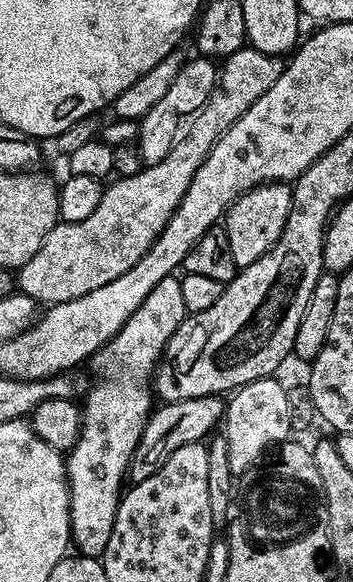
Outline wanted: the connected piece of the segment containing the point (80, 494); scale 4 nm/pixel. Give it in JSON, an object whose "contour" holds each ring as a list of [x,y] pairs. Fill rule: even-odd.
{"contour":[[[176,275],[163,278],[163,282],[159,282],[159,286],[155,286],[155,290],[151,290],[151,294],[147,294],[147,298],[143,298],[143,304],[125,322],[117,334],[104,344],[98,352],[94,353],[88,361],[87,368],[93,371],[93,376],[97,381],[89,388],[89,393],[85,396],[85,404],[80,405],[81,409],[81,432],[77,436],[75,446],[70,448],[65,456],[65,476],[69,480],[69,534],[71,544],[80,555],[100,557],[105,553],[107,546],[107,538],[111,538],[111,530],[115,526],[115,514],[117,507],[121,505],[123,495],[123,487],[121,483],[126,483],[127,473],[129,471],[129,463],[135,454],[135,446],[139,446],[139,438],[143,434],[143,430],[149,421],[149,414],[155,407],[155,393],[153,390],[153,374],[157,371],[157,364],[161,361],[165,354],[165,343],[175,334],[175,330],[179,330],[181,323],[185,321],[187,313],[183,306],[183,286],[180,279]]]}

